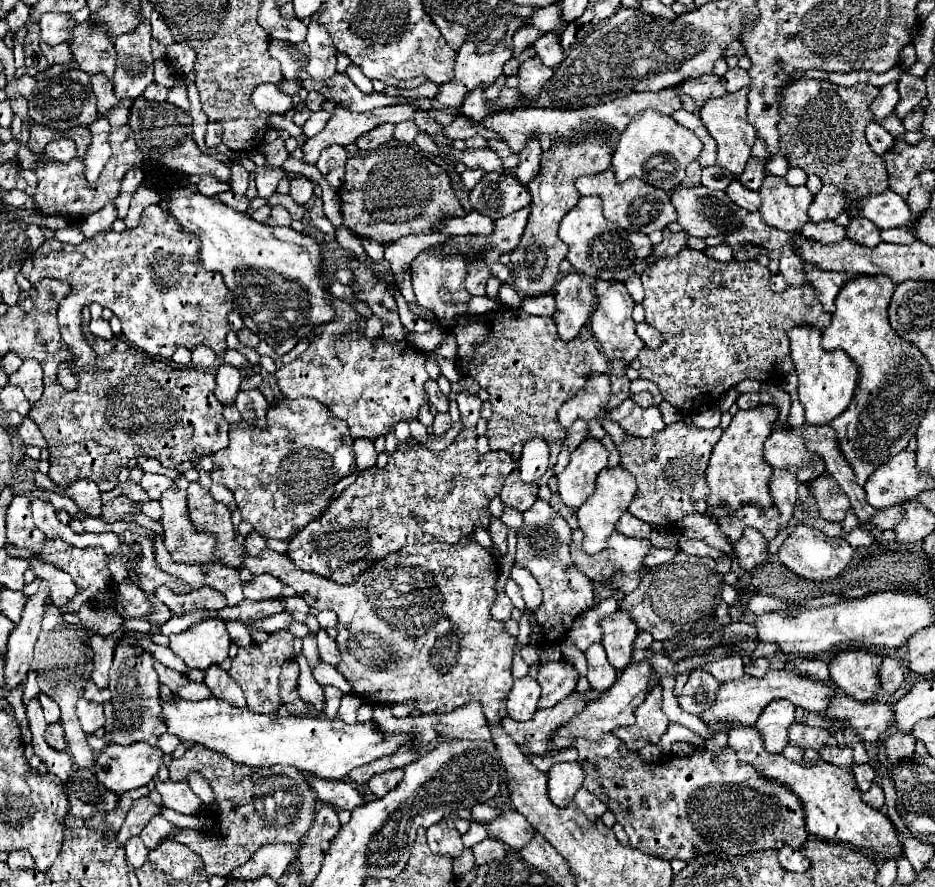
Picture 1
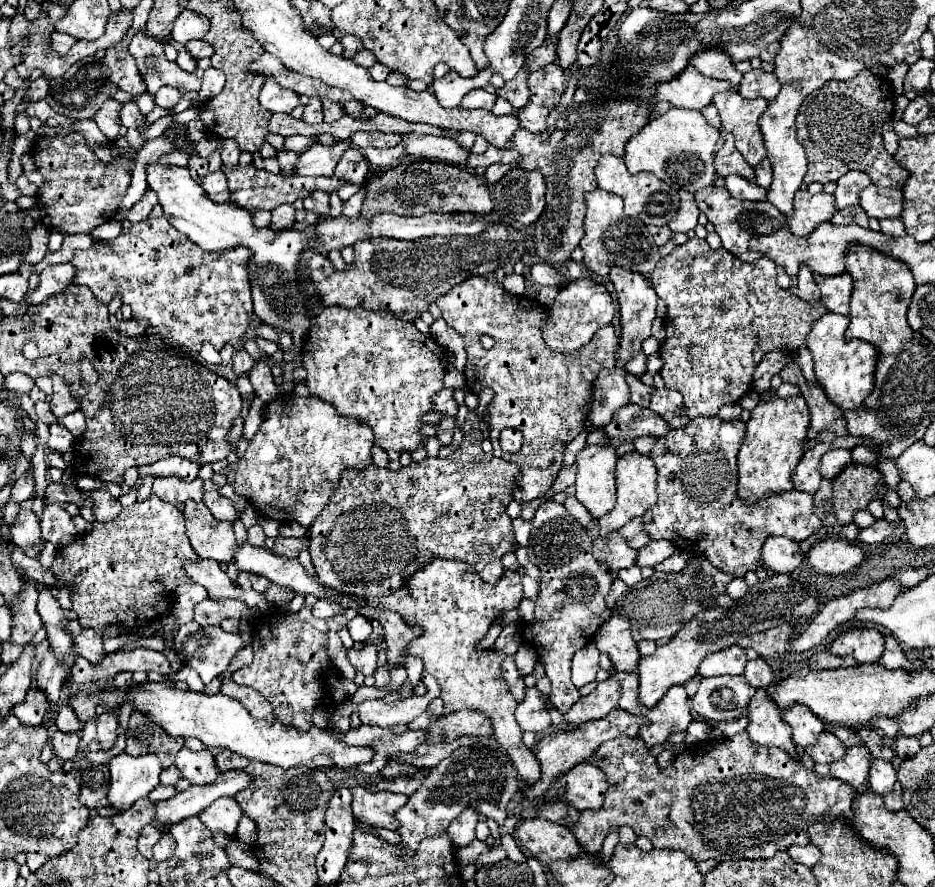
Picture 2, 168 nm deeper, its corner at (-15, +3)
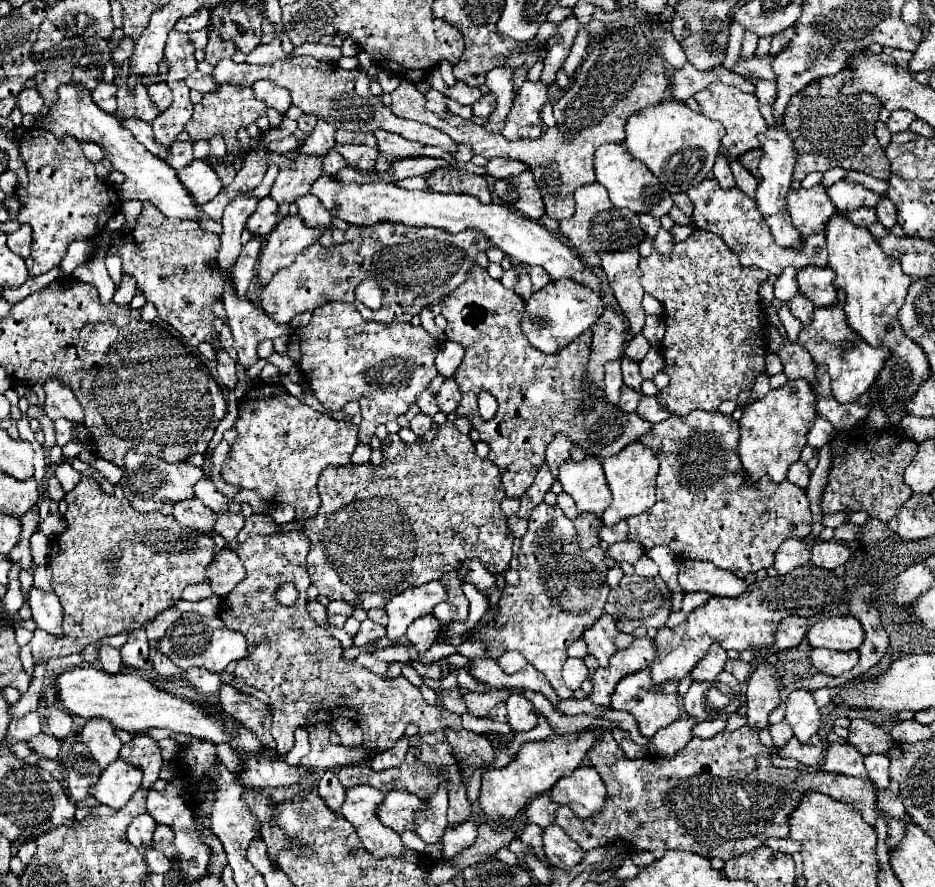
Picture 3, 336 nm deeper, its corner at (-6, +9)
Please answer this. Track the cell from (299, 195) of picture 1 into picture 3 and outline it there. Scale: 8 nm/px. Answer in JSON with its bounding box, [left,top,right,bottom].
[296,195,330,227]

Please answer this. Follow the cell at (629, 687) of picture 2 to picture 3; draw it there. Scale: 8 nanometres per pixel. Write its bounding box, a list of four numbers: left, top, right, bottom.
[612,669,680,737]

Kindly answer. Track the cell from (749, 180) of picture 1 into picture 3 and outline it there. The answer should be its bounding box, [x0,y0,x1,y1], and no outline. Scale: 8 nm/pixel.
[738,149,762,177]

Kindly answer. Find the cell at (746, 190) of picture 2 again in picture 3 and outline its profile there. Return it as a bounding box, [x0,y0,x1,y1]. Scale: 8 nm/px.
[714,153,734,189]

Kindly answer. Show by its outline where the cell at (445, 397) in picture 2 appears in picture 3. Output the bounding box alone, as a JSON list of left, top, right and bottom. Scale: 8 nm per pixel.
[416,389,438,417]

